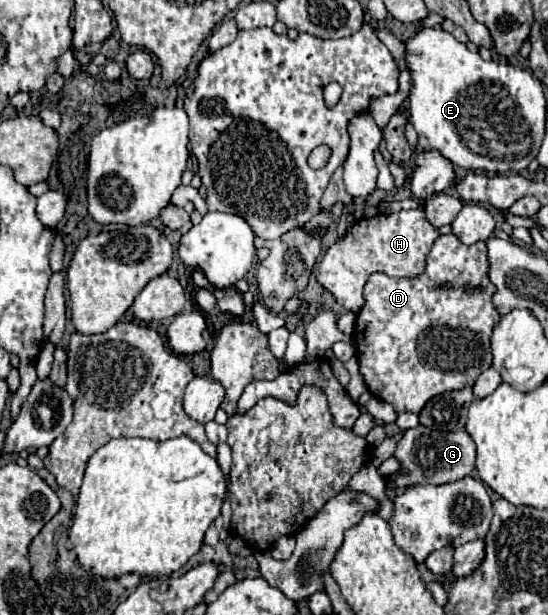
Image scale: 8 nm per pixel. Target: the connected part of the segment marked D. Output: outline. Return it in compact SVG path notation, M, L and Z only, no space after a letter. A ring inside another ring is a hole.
M454 234L438 236L422 274L414 278L390 278L386 274L372 274L364 286L366 304L358 312L352 342L360 364L360 376L372 396L390 402L396 412L420 412L424 404L442 392L472 386L478 376L492 366L490 336L500 322L490 298L494 284L488 280L486 244L476 242L464 246Z

